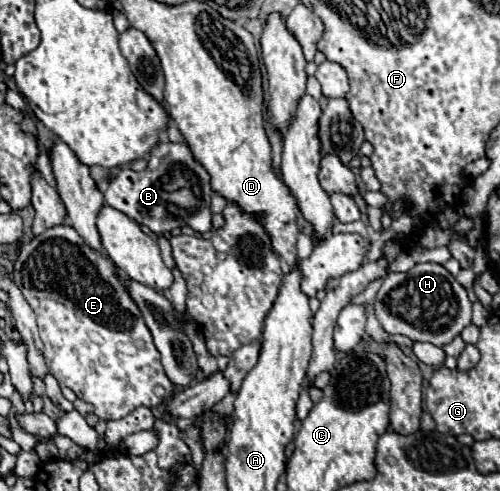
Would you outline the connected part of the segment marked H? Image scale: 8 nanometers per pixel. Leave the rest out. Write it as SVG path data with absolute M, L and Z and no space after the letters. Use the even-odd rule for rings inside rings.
M431 262L415 264L409 272L403 274L387 274L375 298L375 312L385 332L403 334L413 342L429 342L439 348L453 342L471 324L471 302L467 298L465 288L441 264L431 264Z

